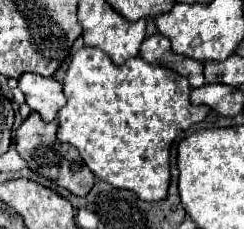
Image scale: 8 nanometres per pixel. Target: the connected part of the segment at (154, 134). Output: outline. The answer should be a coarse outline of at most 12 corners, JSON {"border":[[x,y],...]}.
{"border":[[74,54],[60,142],[164,200],[170,148],[208,106],[140,56]]}

